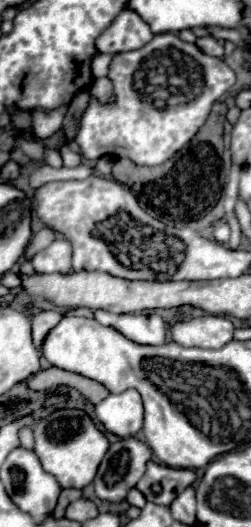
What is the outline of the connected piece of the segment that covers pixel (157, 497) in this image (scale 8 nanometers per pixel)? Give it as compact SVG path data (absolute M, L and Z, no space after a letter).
M148 462L146 474L140 478L140 484L136 486L140 492L144 492L146 500L162 506L170 506L172 500L192 482L196 480L194 470L178 470L168 468L162 464Z

